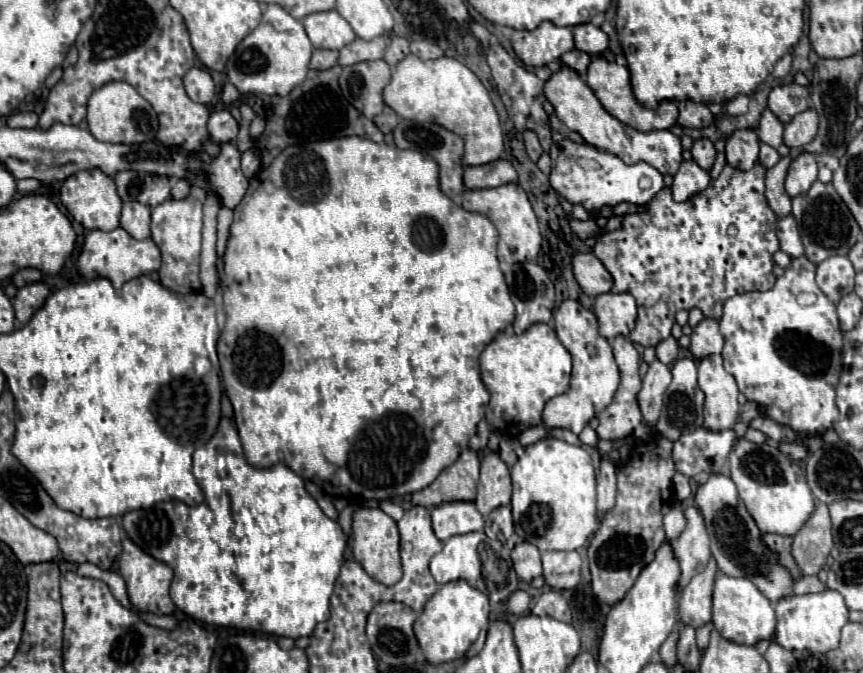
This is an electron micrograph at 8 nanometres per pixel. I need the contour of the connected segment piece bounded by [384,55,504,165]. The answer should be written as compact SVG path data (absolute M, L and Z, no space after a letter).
M408 55L392 69L392 79L384 89L384 101L404 119L432 121L464 137L464 165L484 165L500 159L504 153L500 119L486 87L466 65L452 57L422 61L416 55Z

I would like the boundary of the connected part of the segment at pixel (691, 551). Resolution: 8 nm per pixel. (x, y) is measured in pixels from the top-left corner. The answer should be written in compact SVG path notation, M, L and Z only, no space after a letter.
M694 505L684 507L686 517L686 529L680 533L676 541L672 541L674 553L680 561L682 577L678 587L682 589L698 571L702 571L712 557L710 553L710 539L706 533L706 525L702 519L702 513Z

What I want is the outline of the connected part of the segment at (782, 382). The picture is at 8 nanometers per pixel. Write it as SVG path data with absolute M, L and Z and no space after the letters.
M806 257L792 259L772 289L728 299L720 319L724 369L734 375L740 393L756 401L762 415L804 435L822 435L838 417L834 391L840 377L842 331L836 307L818 289L814 273L816 265Z

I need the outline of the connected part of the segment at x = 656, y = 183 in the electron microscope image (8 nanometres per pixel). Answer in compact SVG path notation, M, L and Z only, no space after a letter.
M570 139L552 143L552 173L550 185L570 203L584 205L586 211L596 211L602 205L620 205L620 203L638 203L646 205L658 191L662 191L662 175L648 163L640 161L634 165L624 163L618 155L594 149L590 145L578 145Z

